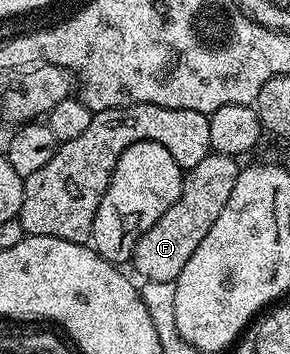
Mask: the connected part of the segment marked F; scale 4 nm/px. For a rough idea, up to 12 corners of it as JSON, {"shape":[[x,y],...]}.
{"shape":[[209,152],[178,202],[138,238],[131,267],[175,282],[241,165]]}

